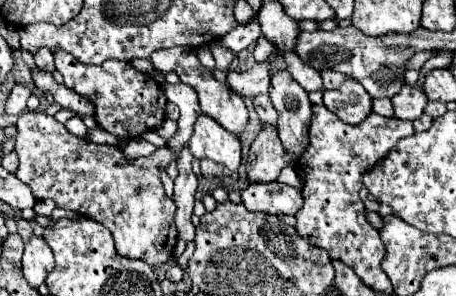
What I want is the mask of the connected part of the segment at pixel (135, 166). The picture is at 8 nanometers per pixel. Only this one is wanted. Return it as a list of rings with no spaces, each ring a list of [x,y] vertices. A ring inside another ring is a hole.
[[[28,110],[18,116],[16,122],[18,134],[16,134],[16,154],[20,160],[16,176],[32,188],[32,194],[36,200],[54,200],[58,208],[74,210],[82,216],[88,216],[92,220],[102,222],[106,228],[110,228],[116,250],[122,256],[128,258],[140,258],[150,266],[156,266],[160,262],[166,262],[172,256],[174,244],[178,240],[176,226],[174,226],[174,212],[176,204],[164,194],[164,186],[160,180],[160,166],[168,166],[172,162],[172,150],[170,148],[158,148],[148,158],[136,158],[132,162],[124,160],[120,148],[116,146],[100,146],[86,142],[78,136],[72,136],[54,116],[48,116],[38,110]]]

